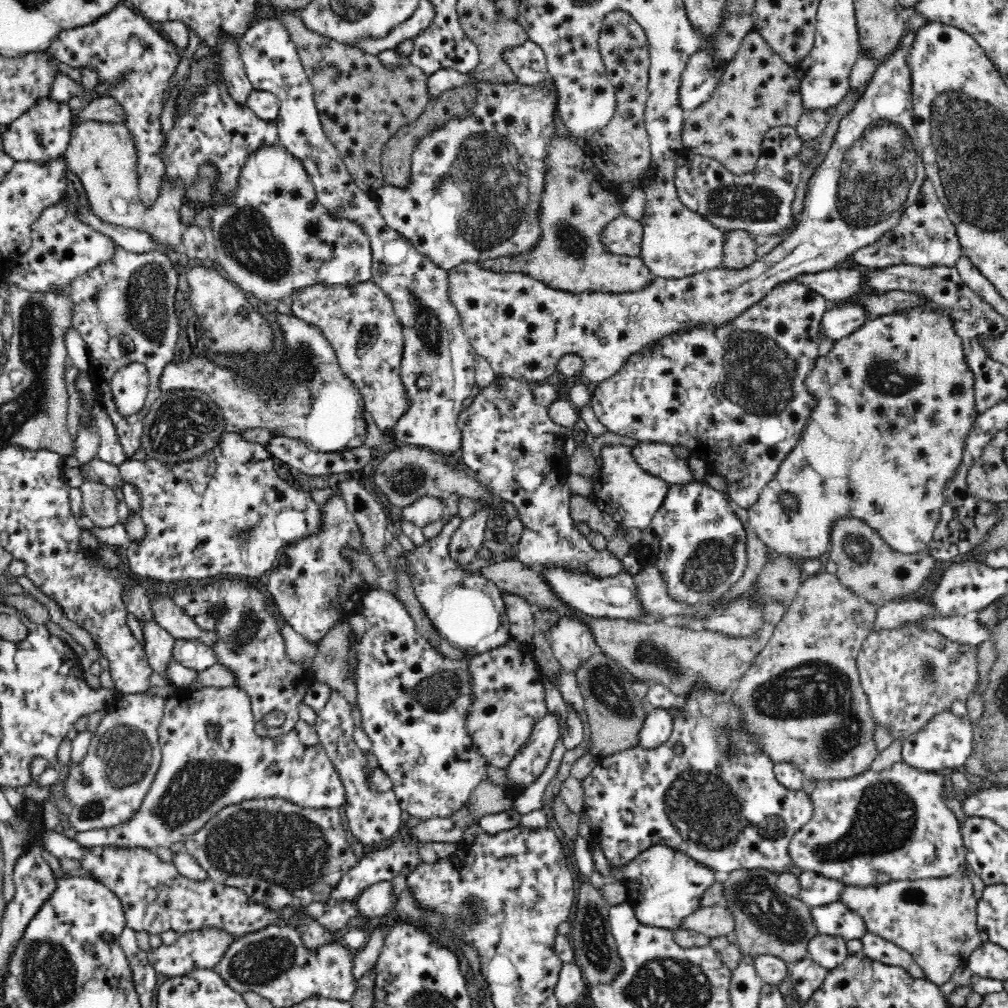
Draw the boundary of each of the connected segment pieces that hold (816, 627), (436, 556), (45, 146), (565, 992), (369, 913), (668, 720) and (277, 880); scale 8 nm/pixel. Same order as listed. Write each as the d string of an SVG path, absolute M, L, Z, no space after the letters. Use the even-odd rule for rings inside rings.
M820 572L804 576L787 611L774 625L770 638L750 660L735 683L736 695L744 704L749 724L764 741L765 751L774 762L787 760L799 766L808 779L842 779L854 777L871 768L880 752L875 732L877 719L873 715L869 696L861 685L857 669L858 652L866 636L877 626L878 604L842 584L838 574Z
M458 513L451 516L450 520L443 524L442 530L437 536L428 539L423 545L417 546L414 553L406 552L409 561L398 557L397 562L406 565L408 573L413 577L414 589L416 589L419 601L437 631L472 659L476 655L507 645L513 636L509 631L509 622L506 620L507 610L503 601L505 592L496 590L496 606L492 608L490 592L494 590L492 588L494 584L490 581L487 582L486 578L481 576L480 583L488 588L484 586L484 592L482 592L482 588L475 589L472 572L465 572L450 554L449 544L452 535L458 530L463 520ZM475 599L478 600L478 606L474 602Z
M42 103L36 111L22 115L7 125L3 133L3 148L15 161L32 161L40 164L56 160L66 152L70 140L71 114L67 103Z
M568 960L563 962L559 981L555 986L554 992L561 1007L576 1002L586 992L586 986L588 986L588 982L576 961Z
M380 881L370 886L360 893L360 896L354 901L354 911L356 918L369 921L378 916L383 916L384 912L390 908L392 904L392 893L390 893L390 885L388 881Z
M650 707L641 730L640 744L654 748L656 744L664 744L673 728L671 708Z
M277 797L248 800L218 812L210 824L186 844L184 851L208 872L212 881L238 888L268 911L281 913L310 903L325 903L340 879L359 862L347 842L338 811L336 808L302 807L289 799Z

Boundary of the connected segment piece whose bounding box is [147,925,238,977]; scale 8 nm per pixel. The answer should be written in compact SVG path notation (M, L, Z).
M207 925L180 934L174 944L163 944L158 948L152 948L147 952L147 955L151 965L154 966L158 972L168 977L180 976L188 974L194 969L213 969L222 960L223 954L237 938L238 936L228 933L224 927Z

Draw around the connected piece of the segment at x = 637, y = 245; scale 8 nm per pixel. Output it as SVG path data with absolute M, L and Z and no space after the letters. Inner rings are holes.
M622 212L606 225L605 244L608 244L612 252L638 256L641 254L642 241L645 238L644 227L642 218Z

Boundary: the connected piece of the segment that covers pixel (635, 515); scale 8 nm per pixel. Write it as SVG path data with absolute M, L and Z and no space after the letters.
M610 444L600 450L600 467L593 480L592 498L595 505L612 516L619 526L648 530L653 516L662 508L671 484L661 476L641 467L636 449L624 444Z

